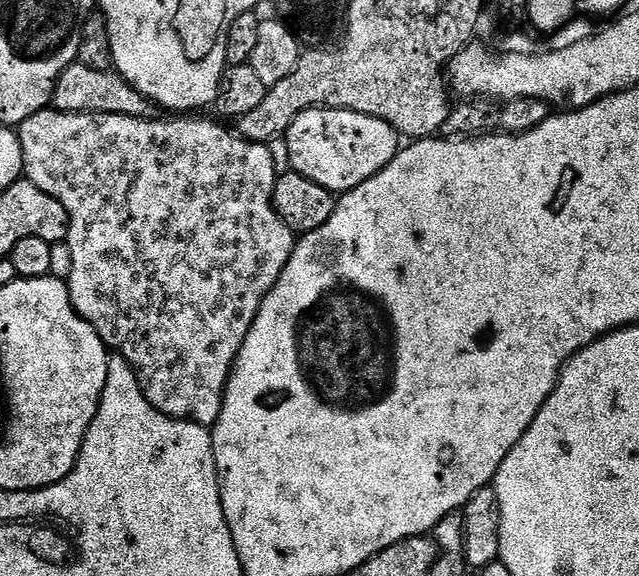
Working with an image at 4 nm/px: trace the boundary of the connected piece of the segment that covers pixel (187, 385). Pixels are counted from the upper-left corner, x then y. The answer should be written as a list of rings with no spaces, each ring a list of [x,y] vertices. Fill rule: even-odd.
[[[48,109],[38,111],[37,114],[29,117],[24,123],[18,124],[17,134],[21,141],[21,153],[23,154],[23,175],[30,183],[37,185],[37,189],[49,193],[49,197],[57,197],[57,201],[61,201],[61,205],[65,205],[65,213],[69,213],[69,233],[67,234],[66,245],[71,254],[71,272],[67,274],[65,282],[67,292],[71,294],[71,304],[75,307],[75,311],[96,331],[105,346],[112,352],[119,354],[130,365],[137,377],[137,381],[141,385],[141,393],[145,393],[145,397],[149,401],[149,405],[153,405],[153,409],[157,409],[162,415],[168,415],[171,419],[187,419],[190,423],[200,423],[201,426],[210,429],[215,426],[217,417],[223,408],[223,394],[227,388],[227,378],[231,376],[237,353],[241,349],[245,337],[249,337],[249,329],[261,309],[261,301],[273,289],[277,277],[281,277],[281,273],[285,269],[285,265],[295,248],[297,235],[296,232],[289,229],[289,225],[285,225],[285,221],[281,221],[281,217],[277,217],[275,212],[273,189],[275,188],[277,174],[268,144],[248,143],[246,139],[240,137],[232,128],[230,131],[229,128],[222,127],[222,125],[227,126],[222,122],[219,122],[219,124],[214,123],[211,119],[195,118],[199,117],[167,117],[167,120],[163,120],[162,117],[134,119],[124,115],[82,115],[81,113],[65,113],[64,111]]]

